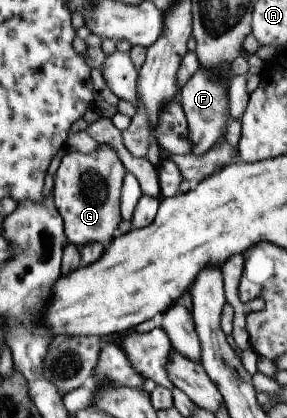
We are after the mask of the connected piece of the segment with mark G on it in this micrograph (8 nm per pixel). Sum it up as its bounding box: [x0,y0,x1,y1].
[50,143,126,248]

